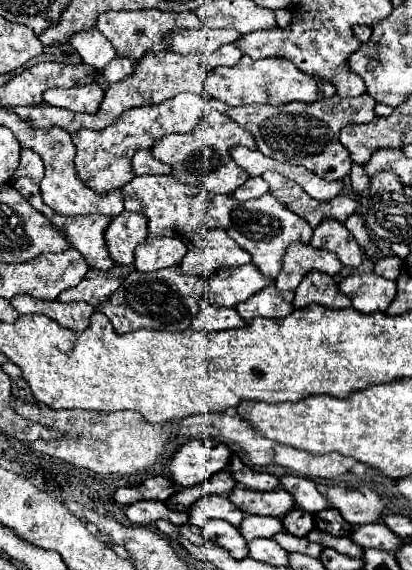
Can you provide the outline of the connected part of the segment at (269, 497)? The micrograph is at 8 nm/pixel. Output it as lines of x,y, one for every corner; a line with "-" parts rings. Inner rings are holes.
236,485
232,493
228,493
228,499
238,505
238,509
244,509
248,515
270,515
270,517
282,517
292,509
292,495
284,489
274,491
252,491

